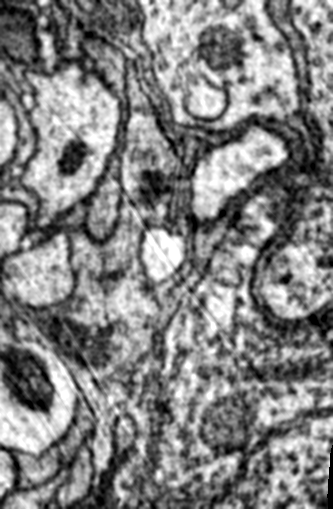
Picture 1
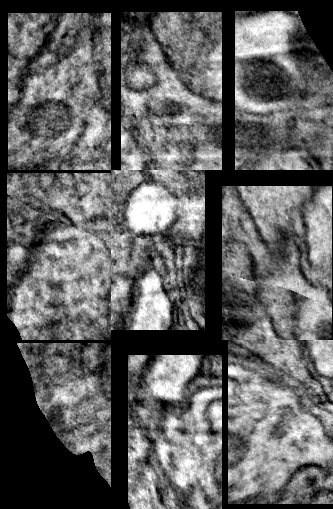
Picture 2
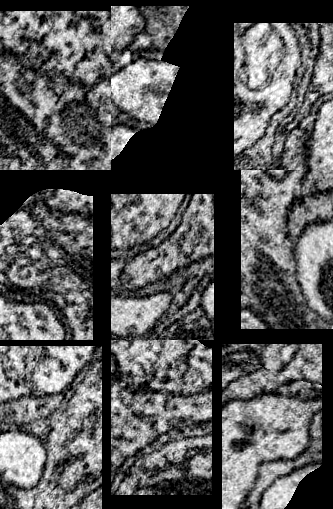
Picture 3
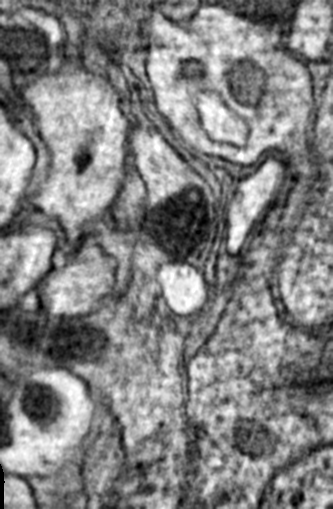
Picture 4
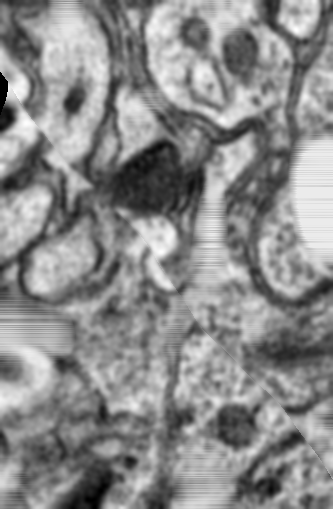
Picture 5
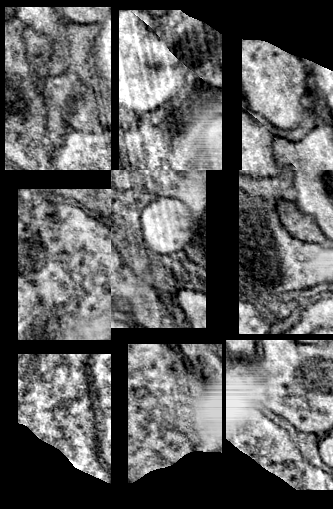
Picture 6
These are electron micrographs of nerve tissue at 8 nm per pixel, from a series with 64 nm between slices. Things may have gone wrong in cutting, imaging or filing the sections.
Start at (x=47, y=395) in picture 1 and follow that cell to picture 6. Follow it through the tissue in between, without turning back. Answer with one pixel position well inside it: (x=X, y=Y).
(x=142, y=69)

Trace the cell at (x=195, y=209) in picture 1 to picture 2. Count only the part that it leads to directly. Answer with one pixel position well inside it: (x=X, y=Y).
(x=151, y=319)

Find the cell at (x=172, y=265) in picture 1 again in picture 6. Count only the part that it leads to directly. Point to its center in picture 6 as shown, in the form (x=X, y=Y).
(x=166, y=226)

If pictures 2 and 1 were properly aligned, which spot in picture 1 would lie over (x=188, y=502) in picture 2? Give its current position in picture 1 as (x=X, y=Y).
(x=275, y=33)

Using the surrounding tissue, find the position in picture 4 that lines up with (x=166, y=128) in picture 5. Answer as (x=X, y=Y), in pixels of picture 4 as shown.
(x=192, y=171)

